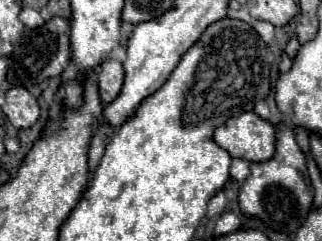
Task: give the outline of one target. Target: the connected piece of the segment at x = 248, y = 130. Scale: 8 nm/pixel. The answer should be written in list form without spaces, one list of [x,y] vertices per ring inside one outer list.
[[[253,111],[231,117],[215,129],[213,139],[231,157],[247,161],[267,161],[275,151],[275,127],[257,117]]]

